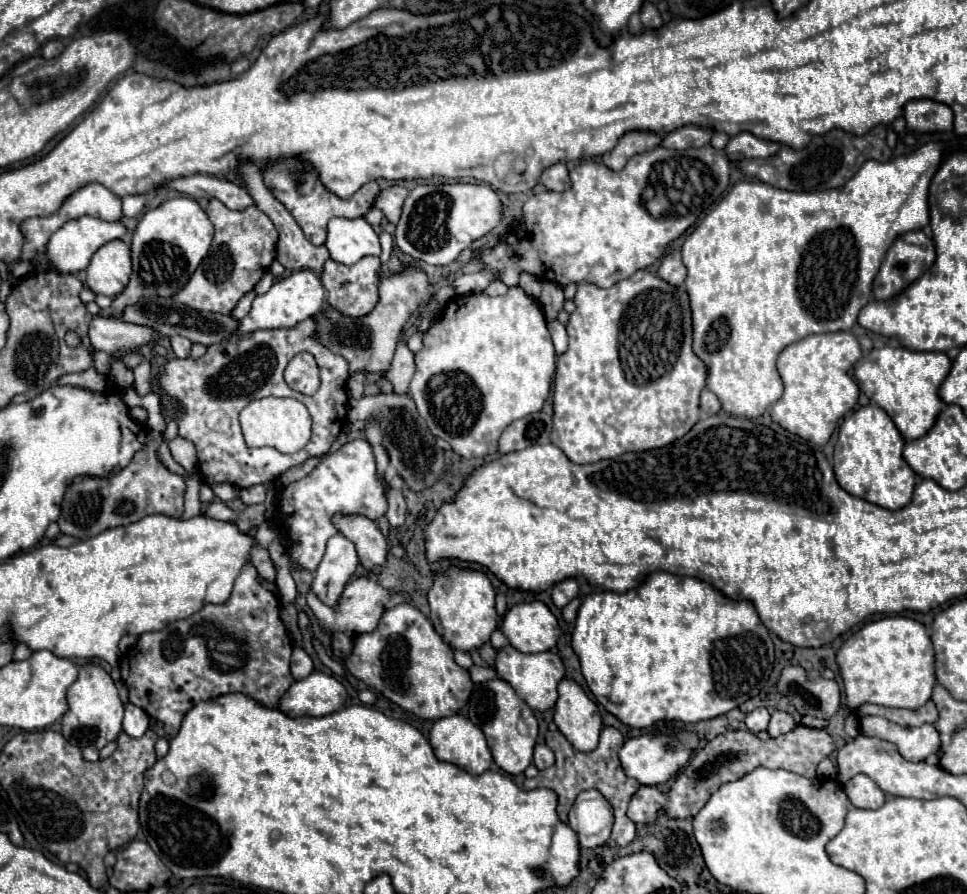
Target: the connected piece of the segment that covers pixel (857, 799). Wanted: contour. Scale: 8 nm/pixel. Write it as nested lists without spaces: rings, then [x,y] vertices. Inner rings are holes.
[[[857,774],[855,778],[851,778],[843,786],[843,790],[845,790],[845,794],[849,796],[849,800],[851,800],[851,804],[855,808],[877,810],[885,802],[883,790],[869,776],[865,776],[865,774]]]

